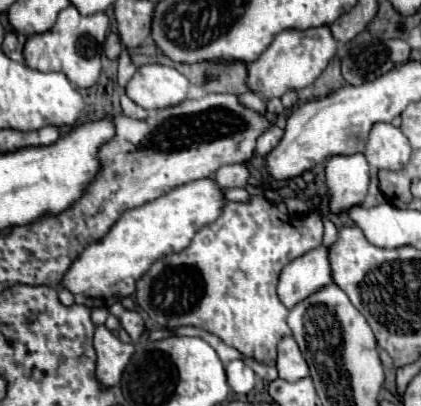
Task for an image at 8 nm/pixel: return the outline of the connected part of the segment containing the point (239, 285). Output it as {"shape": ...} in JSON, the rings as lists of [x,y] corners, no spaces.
{"shape":[[[252,194],[248,202],[226,202],[216,222],[200,228],[188,248],[168,254],[150,266],[150,270],[136,282],[136,304],[158,326],[204,328],[216,334],[228,346],[240,350],[244,356],[262,364],[274,364],[278,342],[282,336],[292,336],[292,330],[286,322],[288,308],[276,296],[280,270],[294,258],[300,258],[308,250],[320,246],[322,232],[324,226],[318,214],[308,214],[304,220],[296,220],[296,226],[292,222],[282,222],[278,218],[278,208],[260,194]]]}

